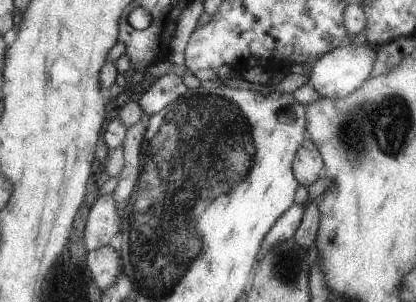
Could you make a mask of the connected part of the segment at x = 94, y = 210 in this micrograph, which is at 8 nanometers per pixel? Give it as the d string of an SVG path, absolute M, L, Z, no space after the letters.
M112 194L98 196L89 207L86 217L82 235L86 249L93 250L105 246L121 231L121 217Z

